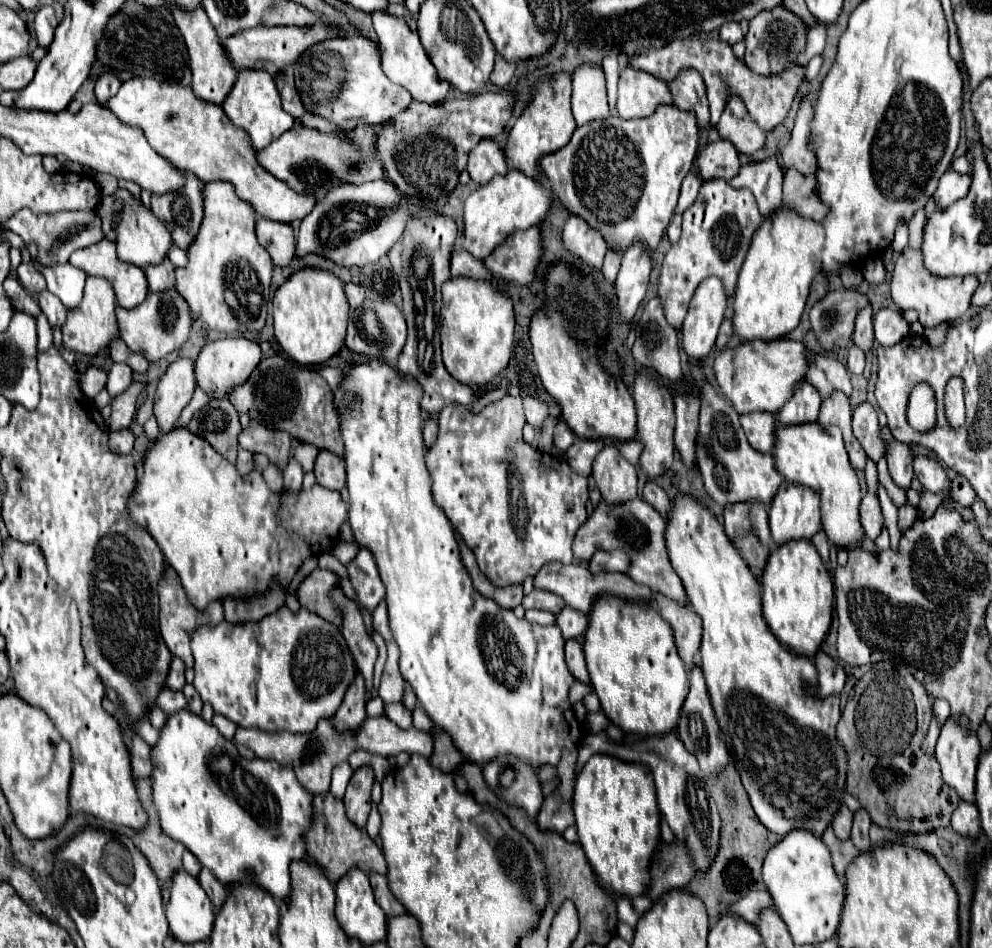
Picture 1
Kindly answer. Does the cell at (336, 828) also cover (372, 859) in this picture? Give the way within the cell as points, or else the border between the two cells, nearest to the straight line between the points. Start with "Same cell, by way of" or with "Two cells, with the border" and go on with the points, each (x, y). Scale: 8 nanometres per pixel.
Same cell, by way of (351, 856)

